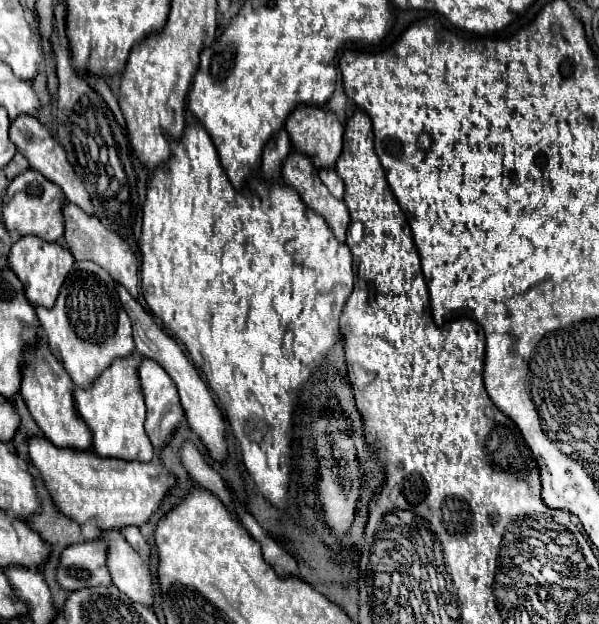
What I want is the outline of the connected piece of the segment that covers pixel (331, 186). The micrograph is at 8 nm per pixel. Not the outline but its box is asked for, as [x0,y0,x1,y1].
[320,169,344,199]

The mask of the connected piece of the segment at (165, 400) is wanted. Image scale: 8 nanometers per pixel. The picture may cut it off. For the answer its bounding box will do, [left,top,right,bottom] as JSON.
[138,359,184,449]

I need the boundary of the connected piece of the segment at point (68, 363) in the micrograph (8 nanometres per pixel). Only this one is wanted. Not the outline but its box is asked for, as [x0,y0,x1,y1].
[36,261,134,389]

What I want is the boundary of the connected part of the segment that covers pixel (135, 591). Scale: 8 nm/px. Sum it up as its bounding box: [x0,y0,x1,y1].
[98,531,152,605]

